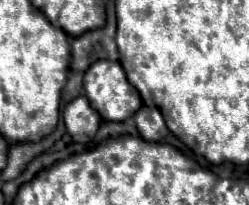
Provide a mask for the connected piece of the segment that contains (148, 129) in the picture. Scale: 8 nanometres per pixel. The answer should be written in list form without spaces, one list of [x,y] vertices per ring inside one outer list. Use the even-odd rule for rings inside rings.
[[[142,105],[140,111],[134,115],[136,127],[142,139],[148,141],[162,141],[169,133],[163,115],[157,108],[146,107]]]

